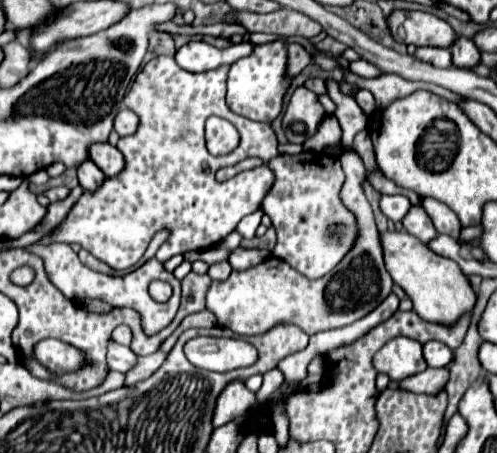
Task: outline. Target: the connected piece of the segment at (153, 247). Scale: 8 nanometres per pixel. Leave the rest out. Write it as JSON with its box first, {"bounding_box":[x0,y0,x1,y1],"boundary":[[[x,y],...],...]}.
{"bounding_box":[133,232,169,270],"boundary":[[[159,232],[159,234],[157,234],[157,236],[153,238],[153,240],[151,240],[151,244],[149,244],[149,248],[147,248],[141,260],[135,266],[133,266],[133,270],[143,265],[149,259],[155,257],[155,254],[157,250],[159,249],[159,246],[161,246],[161,244],[163,244],[163,242],[167,240],[167,236],[169,236],[167,232]]]}

